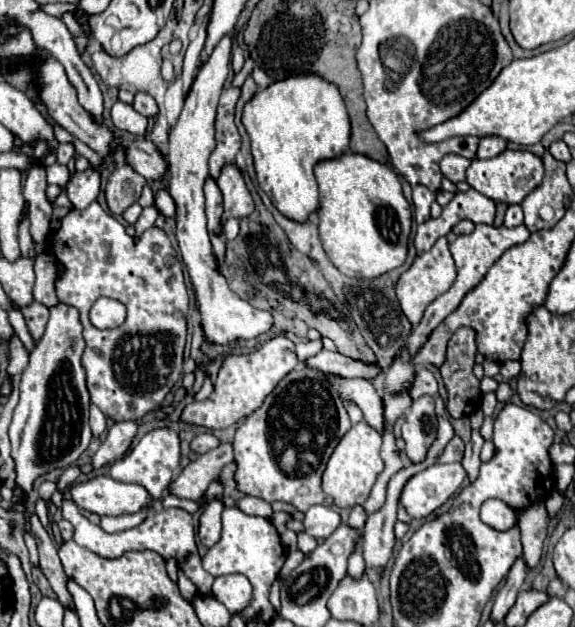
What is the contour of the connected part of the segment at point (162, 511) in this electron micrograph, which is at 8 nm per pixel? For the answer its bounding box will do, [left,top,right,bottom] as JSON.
[62,498,214,596]

